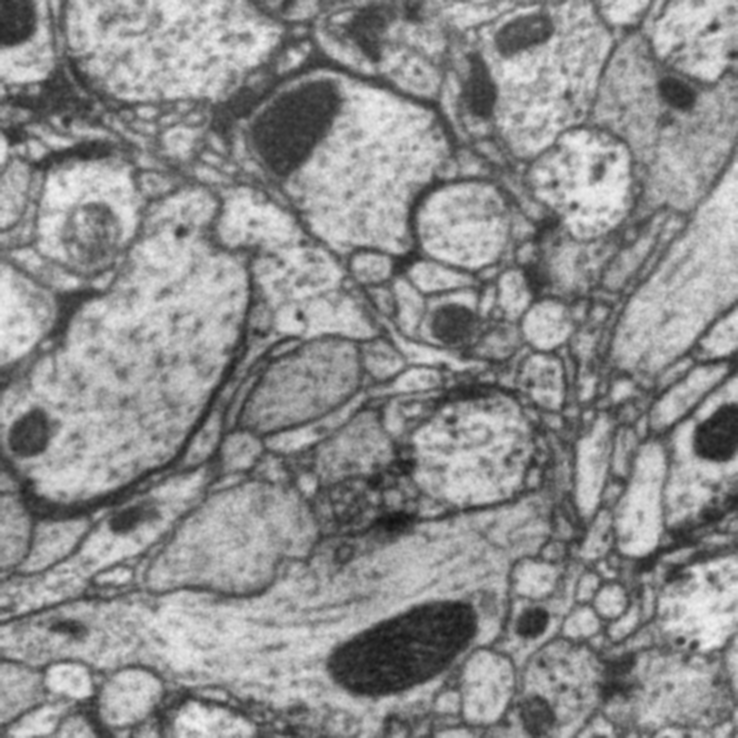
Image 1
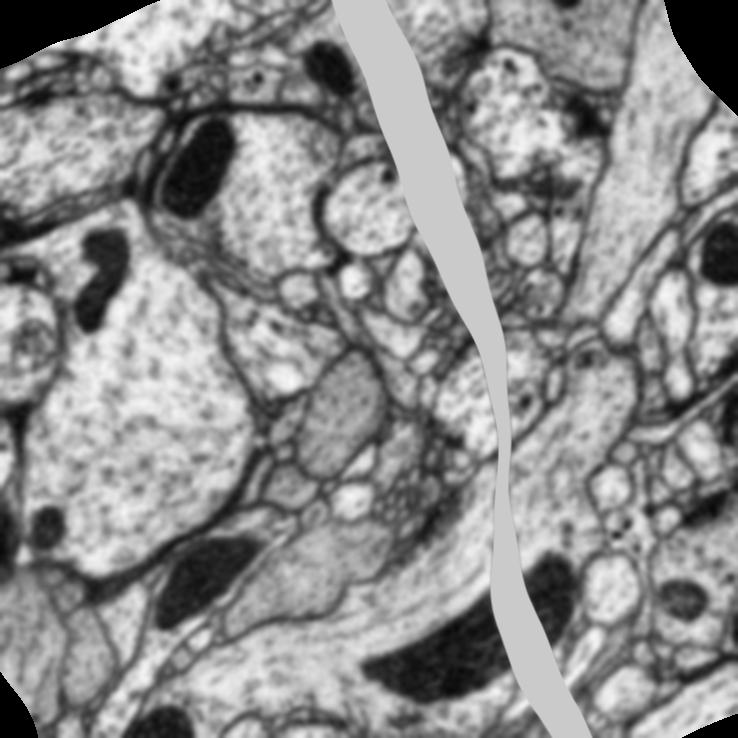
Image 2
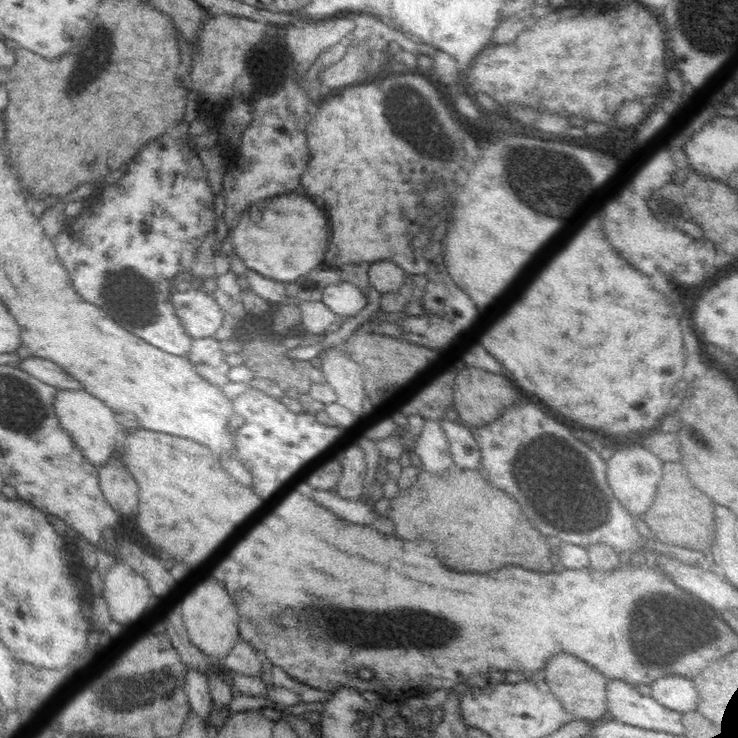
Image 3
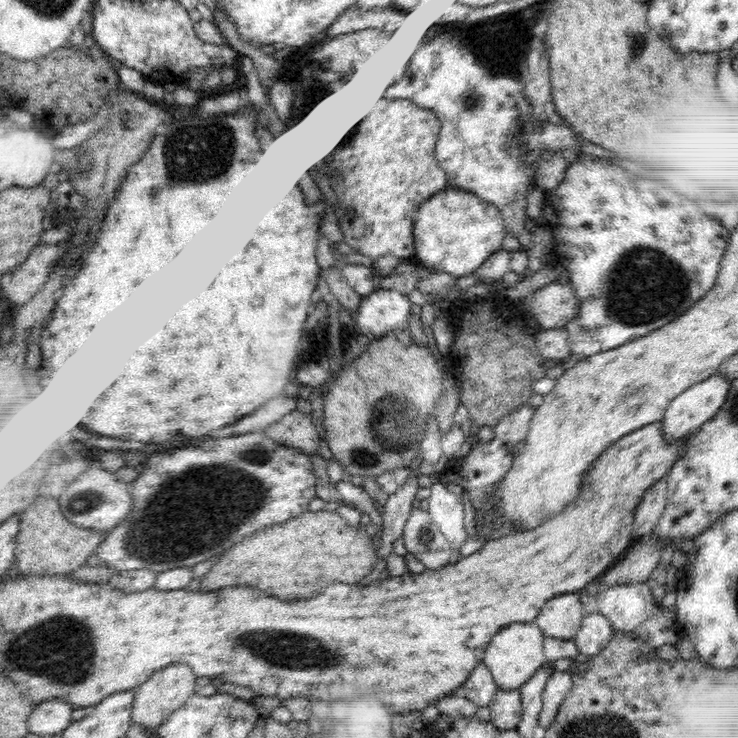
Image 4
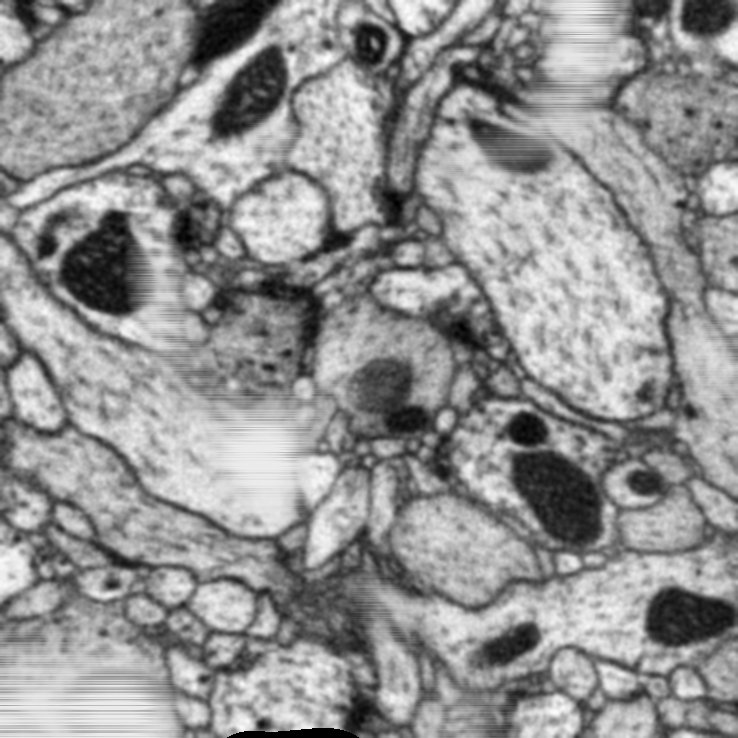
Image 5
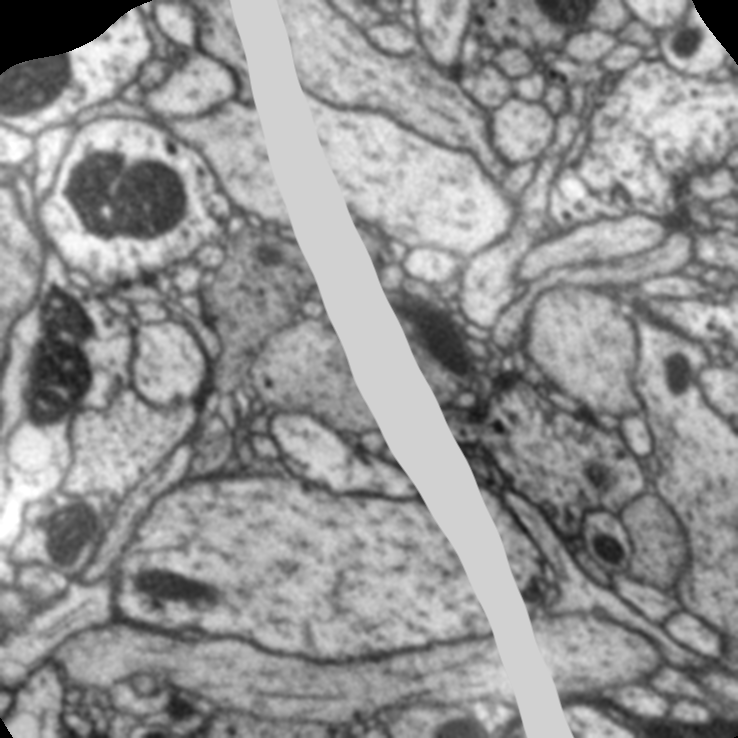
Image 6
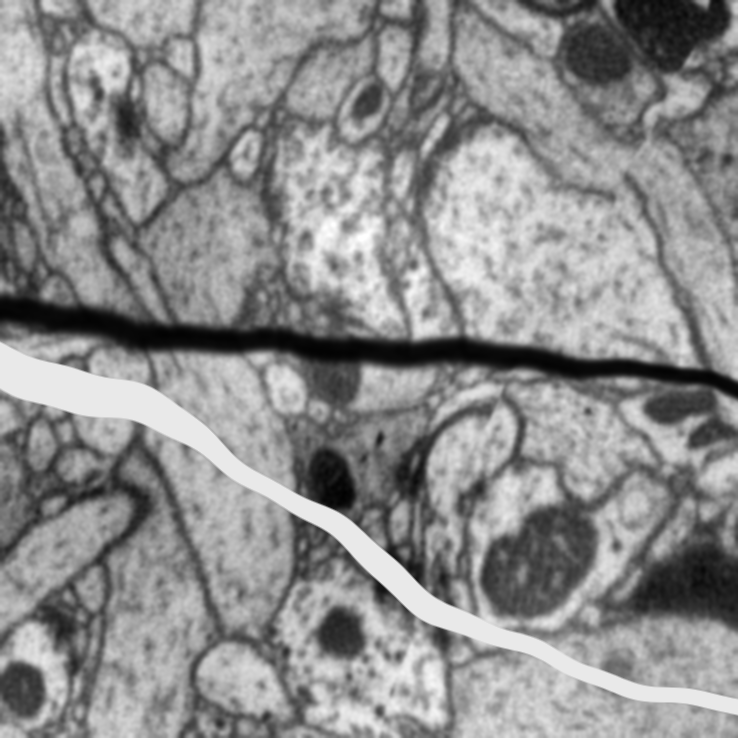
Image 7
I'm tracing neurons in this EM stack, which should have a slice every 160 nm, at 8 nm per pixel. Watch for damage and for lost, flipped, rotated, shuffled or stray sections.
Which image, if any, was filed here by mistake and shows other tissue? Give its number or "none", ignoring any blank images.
none

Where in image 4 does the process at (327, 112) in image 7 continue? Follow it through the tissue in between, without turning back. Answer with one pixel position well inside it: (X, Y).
(48, 544)

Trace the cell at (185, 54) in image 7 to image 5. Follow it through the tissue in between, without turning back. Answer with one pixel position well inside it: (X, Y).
(615, 682)

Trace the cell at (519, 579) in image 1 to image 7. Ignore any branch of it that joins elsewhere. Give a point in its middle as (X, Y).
(76, 466)

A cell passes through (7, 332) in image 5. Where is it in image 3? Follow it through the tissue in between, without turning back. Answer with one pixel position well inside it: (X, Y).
(46, 372)

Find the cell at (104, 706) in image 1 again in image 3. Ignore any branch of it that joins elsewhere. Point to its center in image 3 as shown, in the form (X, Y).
(581, 691)

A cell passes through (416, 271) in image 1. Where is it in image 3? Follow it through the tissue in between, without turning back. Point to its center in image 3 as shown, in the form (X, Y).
(341, 298)

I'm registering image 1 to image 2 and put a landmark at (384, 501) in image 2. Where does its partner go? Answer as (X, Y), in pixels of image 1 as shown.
(325, 487)

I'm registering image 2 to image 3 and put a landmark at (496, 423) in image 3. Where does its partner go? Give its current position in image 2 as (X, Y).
(278, 503)

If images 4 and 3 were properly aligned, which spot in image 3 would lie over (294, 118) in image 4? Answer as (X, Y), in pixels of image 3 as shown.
(421, 123)

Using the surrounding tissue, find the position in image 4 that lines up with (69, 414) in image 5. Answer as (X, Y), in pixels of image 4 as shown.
(676, 404)

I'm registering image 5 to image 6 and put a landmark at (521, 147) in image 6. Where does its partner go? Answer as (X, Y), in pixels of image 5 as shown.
(240, 585)

